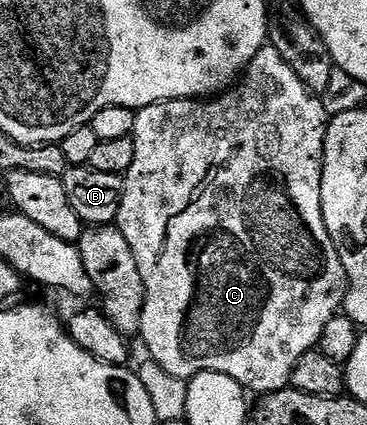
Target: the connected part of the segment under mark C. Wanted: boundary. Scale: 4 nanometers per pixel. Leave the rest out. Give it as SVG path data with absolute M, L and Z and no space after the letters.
M266 46L251 58L240 79L216 98L164 100L137 112L132 134L135 162L131 162L131 170L124 174L125 189L115 223L123 238L127 238L127 246L131 246L135 262L139 262L139 274L143 274L145 305L140 339L145 339L148 355L167 374L188 381L203 371L218 371L233 378L250 393L278 392L290 387L289 379L291 370L295 370L295 362L320 345L327 322L342 311L345 295L349 293L349 279L335 250L335 242L331 242L331 234L327 234L321 209L321 167L325 161L327 127L325 104L321 100L324 99L320 95L309 92L307 86L299 82L299 74L283 62L283 54L279 54L279 50Z

